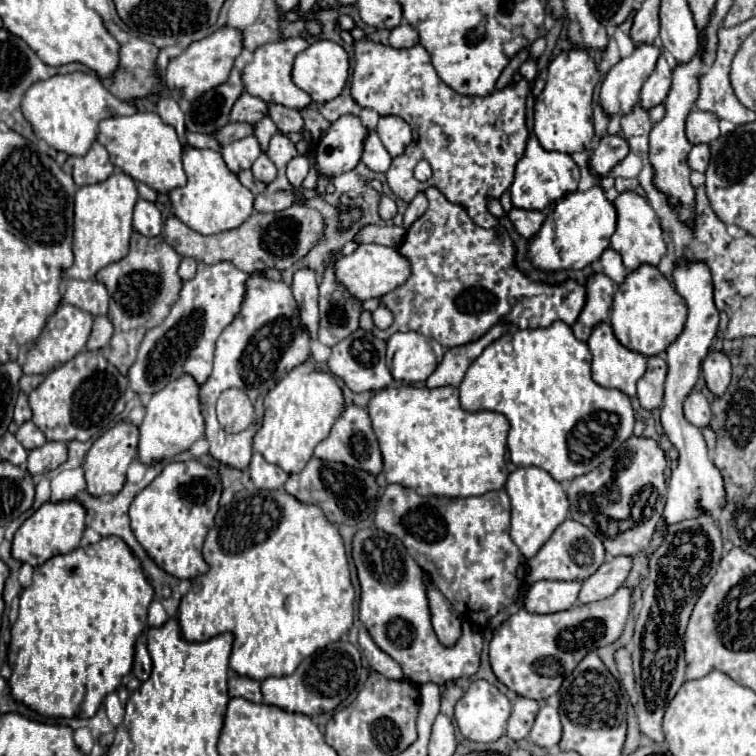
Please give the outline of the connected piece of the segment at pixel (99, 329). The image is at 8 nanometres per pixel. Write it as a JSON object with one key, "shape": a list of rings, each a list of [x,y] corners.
{"shape":[[[97,315],[95,317],[95,323],[93,323],[93,331],[91,331],[91,337],[89,337],[89,343],[87,343],[87,349],[101,349],[109,343],[113,335],[113,323],[109,321],[107,315]]]}

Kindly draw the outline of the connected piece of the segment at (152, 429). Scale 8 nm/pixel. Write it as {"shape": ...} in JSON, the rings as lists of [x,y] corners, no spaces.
{"shape":[[[183,375],[149,399],[149,403],[145,405],[147,407],[145,419],[139,425],[141,437],[139,437],[137,453],[139,453],[139,461],[143,465],[151,467],[163,459],[175,457],[175,455],[187,451],[203,435],[205,423],[203,423],[203,415],[199,409],[197,389],[199,389],[199,385],[193,381],[193,377]]]}

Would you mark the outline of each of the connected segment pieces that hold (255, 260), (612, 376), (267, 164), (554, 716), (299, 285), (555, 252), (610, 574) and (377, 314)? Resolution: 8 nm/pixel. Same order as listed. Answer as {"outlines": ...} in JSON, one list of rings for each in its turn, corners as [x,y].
{"outlines":[[[[295,203],[279,213],[253,213],[239,229],[231,229],[227,233],[217,233],[217,235],[201,235],[183,225],[177,217],[169,217],[165,221],[163,237],[181,257],[191,257],[201,263],[231,261],[237,269],[253,273],[257,269],[285,271],[293,267],[323,237],[323,229],[325,229],[325,219],[317,209]]],[[[601,323],[593,329],[589,341],[587,341],[589,349],[591,349],[591,355],[593,355],[593,361],[591,361],[591,373],[593,373],[593,381],[601,387],[611,387],[611,389],[619,389],[623,391],[625,395],[629,395],[631,399],[637,397],[637,381],[645,375],[647,371],[647,359],[641,355],[641,353],[635,353],[635,351],[629,351],[627,347],[623,347],[615,335],[613,335],[613,329],[611,325],[607,323]]],[[[263,153],[263,155],[253,163],[251,173],[253,173],[253,177],[255,177],[257,181],[263,181],[265,185],[269,185],[269,183],[275,181],[275,177],[277,177],[277,167],[275,167],[275,163]]],[[[543,705],[539,709],[529,737],[535,745],[545,747],[545,749],[559,745],[559,741],[561,741],[561,721],[559,721],[559,713],[557,713],[555,707]]],[[[301,269],[293,275],[293,285],[291,285],[293,297],[299,307],[301,323],[307,329],[311,341],[317,339],[317,329],[319,329],[319,283],[317,275],[311,269]]],[[[595,183],[589,191],[575,191],[559,199],[553,209],[549,209],[547,219],[529,245],[529,261],[543,271],[557,269],[583,269],[597,261],[611,243],[611,235],[617,227],[617,211],[611,201],[607,201],[605,191]]],[[[609,557],[597,573],[583,581],[583,589],[579,593],[579,603],[595,603],[605,597],[611,597],[627,579],[631,571],[631,557]]],[[[380,305],[373,311],[372,319],[373,323],[375,323],[375,327],[379,327],[379,329],[389,329],[393,323],[393,314],[387,307]]]]}

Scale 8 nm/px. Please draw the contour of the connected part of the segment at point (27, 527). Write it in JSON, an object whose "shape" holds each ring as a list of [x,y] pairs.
{"shape":[[[61,501],[61,503],[45,503],[41,509],[37,509],[15,533],[11,555],[27,563],[31,567],[39,567],[45,561],[49,561],[55,555],[71,553],[73,549],[79,547],[81,535],[85,531],[85,509],[77,501]]]}

